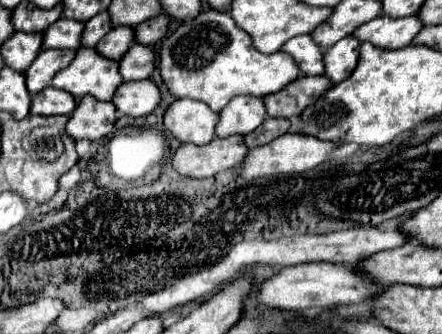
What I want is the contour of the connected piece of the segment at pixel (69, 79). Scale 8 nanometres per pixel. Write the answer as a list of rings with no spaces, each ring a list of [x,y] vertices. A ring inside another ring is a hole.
[[[93,47],[77,51],[77,59],[53,79],[53,87],[73,93],[77,101],[89,93],[101,101],[111,101],[121,83],[119,61],[99,55]]]

